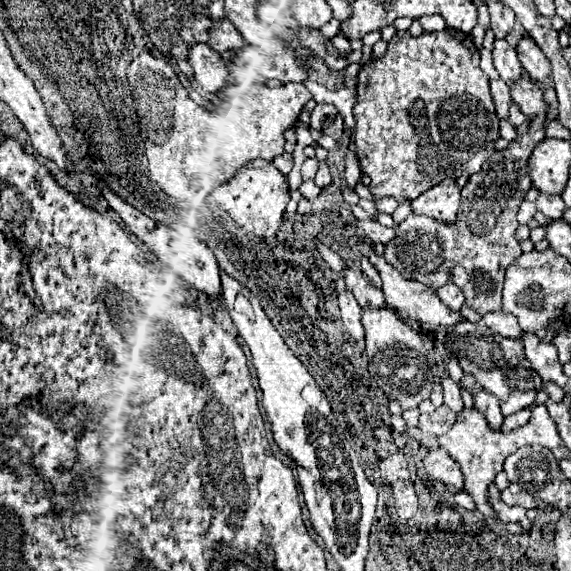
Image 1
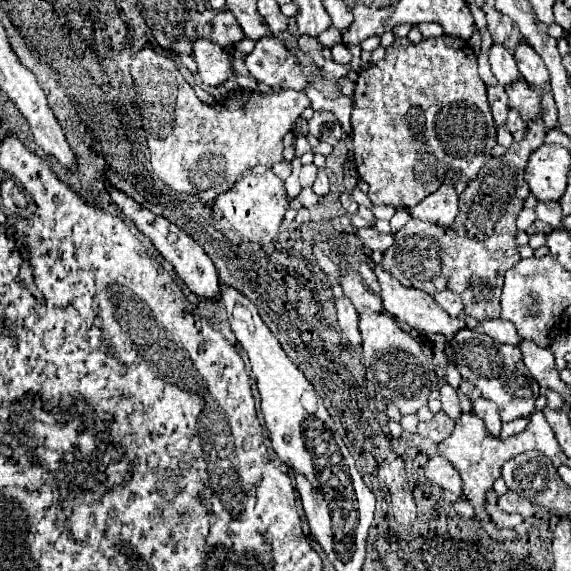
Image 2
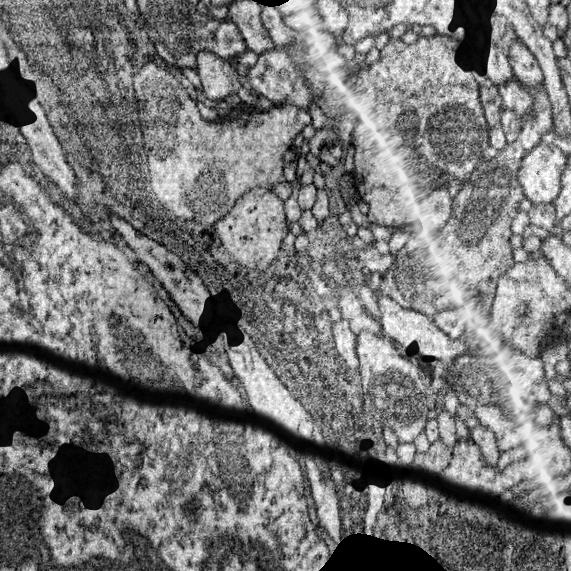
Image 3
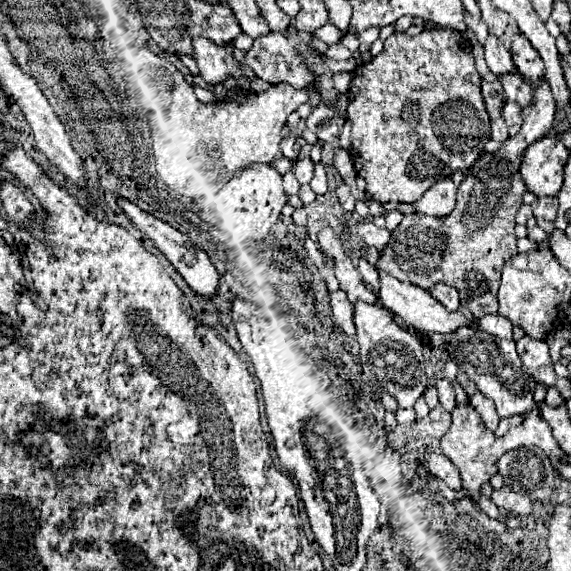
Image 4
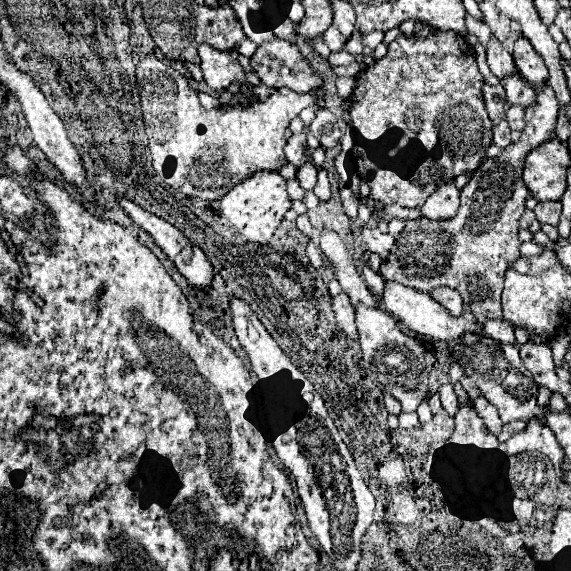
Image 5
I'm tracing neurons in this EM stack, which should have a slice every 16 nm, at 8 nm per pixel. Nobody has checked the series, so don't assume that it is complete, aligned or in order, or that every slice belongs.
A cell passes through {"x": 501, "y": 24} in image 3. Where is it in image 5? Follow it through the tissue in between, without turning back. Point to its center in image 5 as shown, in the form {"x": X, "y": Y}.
{"x": 500, "y": 23}

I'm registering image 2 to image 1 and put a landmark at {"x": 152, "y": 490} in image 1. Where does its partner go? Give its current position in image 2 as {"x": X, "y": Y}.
{"x": 151, "y": 497}

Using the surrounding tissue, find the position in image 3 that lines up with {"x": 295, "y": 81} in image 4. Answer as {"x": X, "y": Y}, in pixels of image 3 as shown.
{"x": 299, "y": 102}

